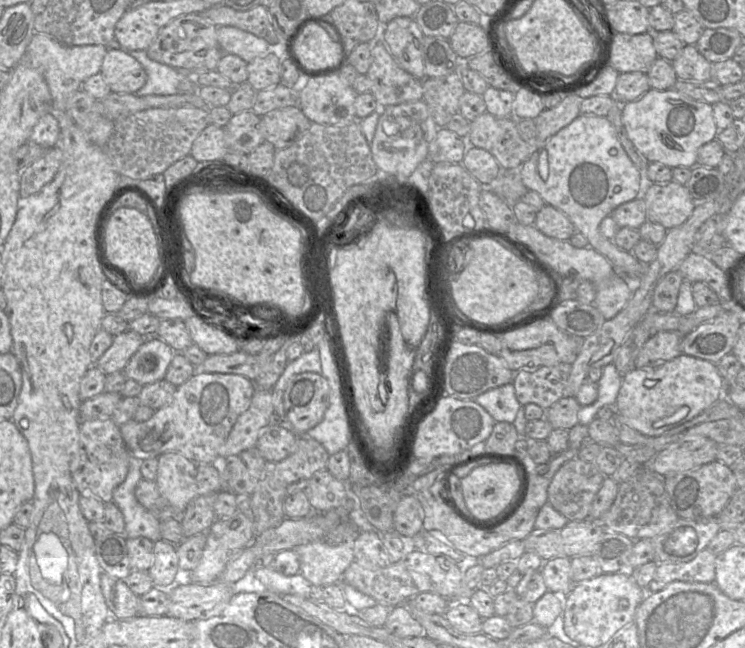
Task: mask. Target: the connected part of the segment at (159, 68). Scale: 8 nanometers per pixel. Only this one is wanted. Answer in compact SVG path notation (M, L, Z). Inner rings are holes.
M122 46L119 50L134 57L146 72L145 85L135 93L138 97L178 94L179 84L187 79L187 73L151 60L144 50L128 50Z

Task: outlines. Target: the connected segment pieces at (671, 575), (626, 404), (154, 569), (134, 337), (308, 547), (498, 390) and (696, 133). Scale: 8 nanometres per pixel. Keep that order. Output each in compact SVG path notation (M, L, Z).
M706 548L688 562L658 563L647 591L658 592L673 581L713 583L716 577L716 557Z
M680 354L653 368L634 368L622 377L616 398L616 409L633 429L649 437L684 424L721 398L725 398L726 384L717 364L708 360Z
M163 539L154 543L153 563L147 571L154 586L170 585L178 572L177 546Z
M127 330L113 337L111 346L92 366L96 366L106 376L123 372L131 357L145 342L145 337Z
M317 540L293 550L299 559L299 573L321 588L341 582L344 571L354 561L353 545L329 546Z
M512 382L490 389L473 400L482 406L495 422L509 422L513 424L521 407L516 398Z
M674 88L649 89L632 102L622 105L622 122L626 134L647 162L660 162L674 168L697 165L699 149L717 139L713 105L695 100Z

